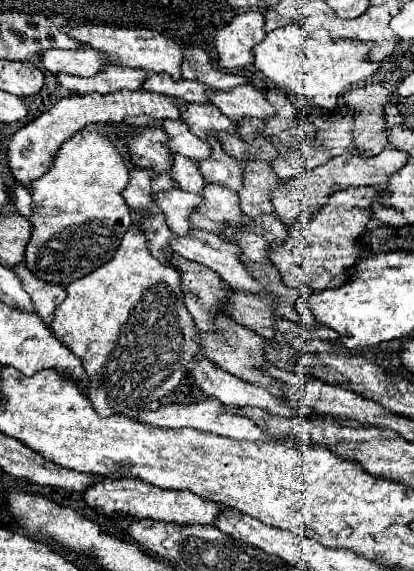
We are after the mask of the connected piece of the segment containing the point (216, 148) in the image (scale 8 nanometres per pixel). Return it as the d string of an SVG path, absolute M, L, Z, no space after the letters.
M212 135L206 137L206 141L210 143L210 149L212 149L210 157L202 159L202 161L194 161L200 175L210 183L218 183L218 185L224 185L232 191L238 191L242 187L242 165L240 165L240 161L230 157Z

